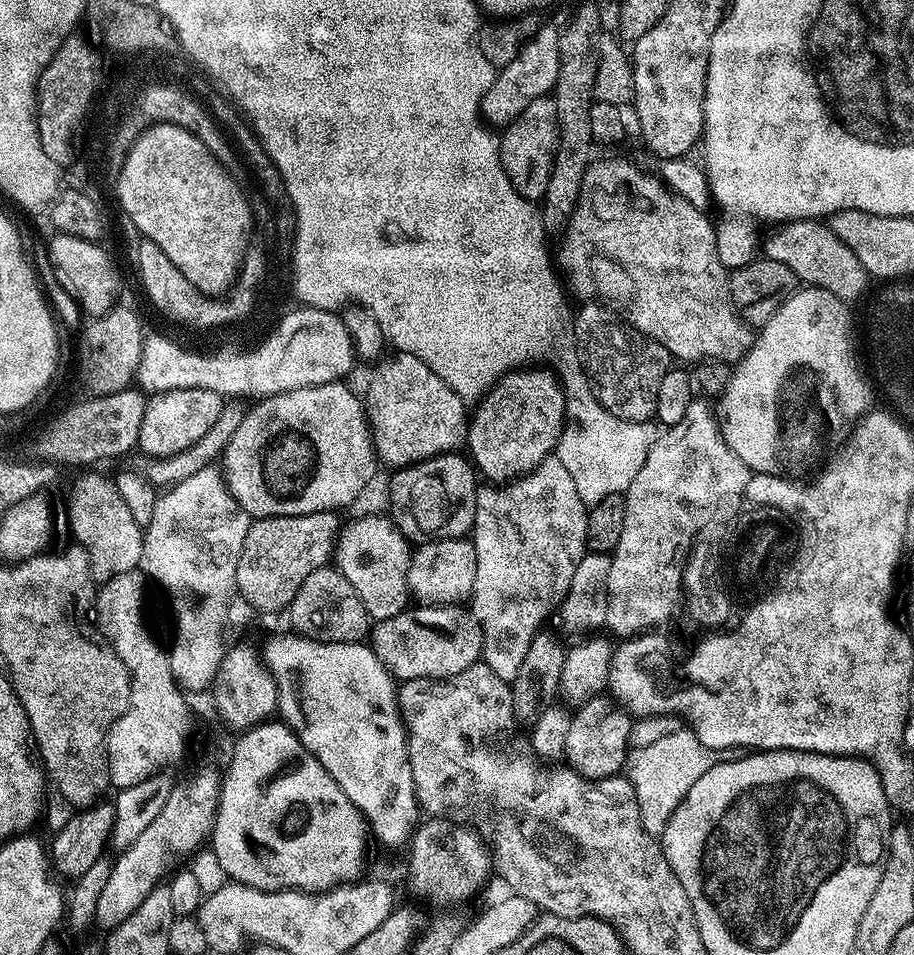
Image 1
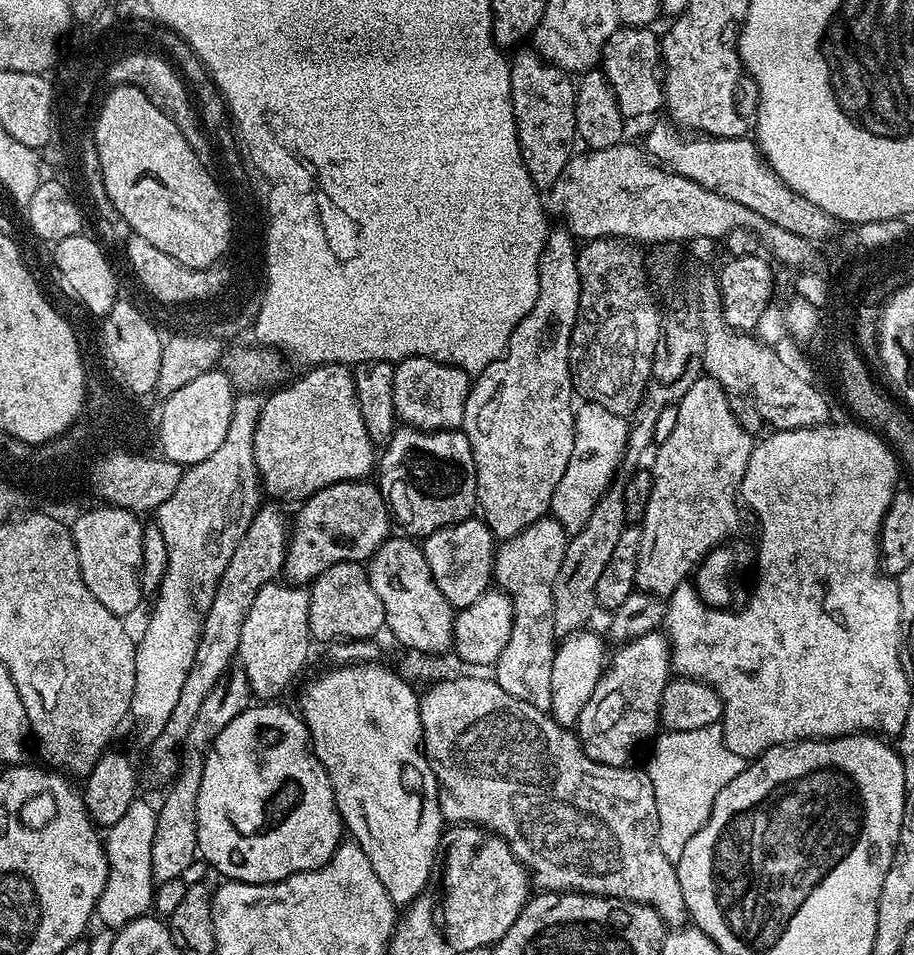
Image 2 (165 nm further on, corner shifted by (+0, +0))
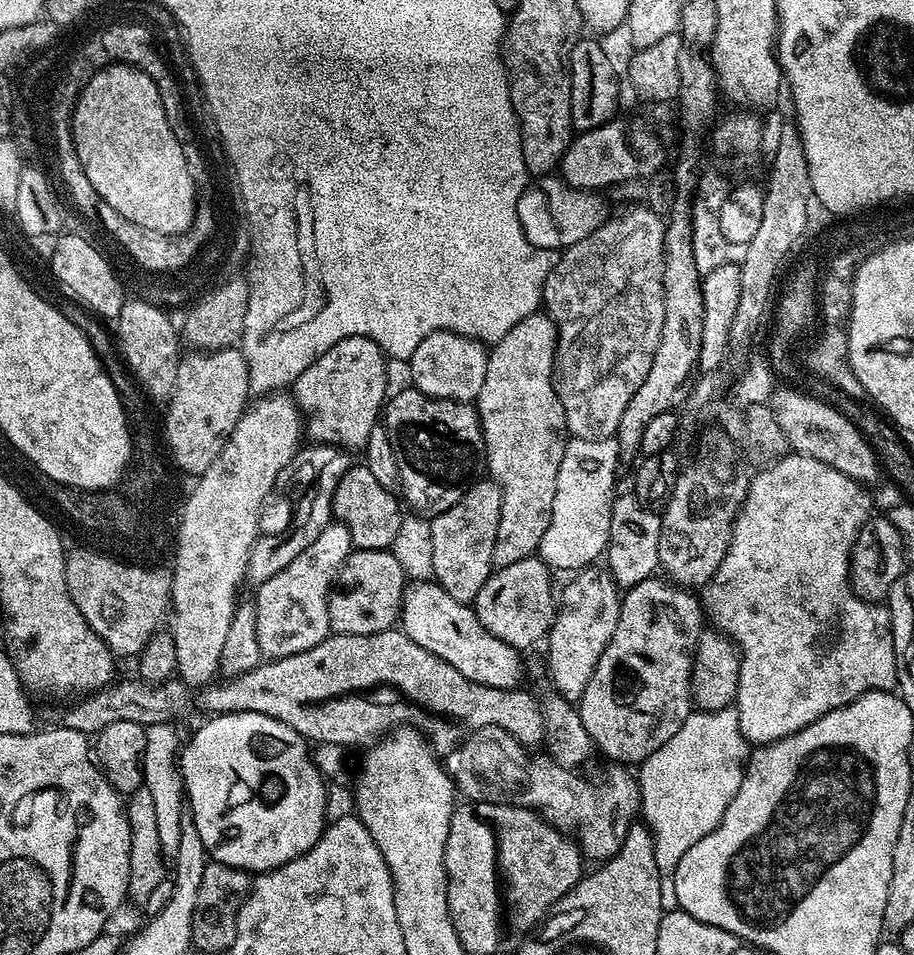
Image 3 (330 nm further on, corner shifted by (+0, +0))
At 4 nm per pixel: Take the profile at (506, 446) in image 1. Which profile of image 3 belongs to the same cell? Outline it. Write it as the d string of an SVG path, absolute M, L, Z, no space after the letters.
M536 311L533 316L522 318L506 338L502 338L498 343L491 345L486 364L486 378L482 381L482 390L478 398L474 401L474 407L480 415L480 428L484 431L484 459L486 461L486 472L491 479L495 480L502 494L502 518L498 522L498 538L494 538L494 558L492 559L493 569L502 566L510 566L513 562L522 562L522 558L537 555L542 534L546 534L546 526L550 526L550 514L554 510L554 490L558 486L558 466L562 466L562 454L564 447L570 439L568 427L566 426L566 414L562 410L562 402L554 390L552 381L552 371L556 361L556 324L543 311Z

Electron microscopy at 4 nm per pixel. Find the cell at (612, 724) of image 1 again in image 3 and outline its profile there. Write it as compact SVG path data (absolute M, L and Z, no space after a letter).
M664 578L643 580L638 582L638 586L627 589L623 593L620 613L618 614L618 626L614 626L614 634L610 638L606 650L602 650L602 658L598 658L598 666L578 701L582 726L586 726L586 734L590 734L595 751L599 755L601 752L602 755L616 760L612 762L617 765L639 766L643 764L646 758L650 758L650 754L654 754L654 750L658 750L658 746L666 746L666 742L670 742L670 738L674 738L674 734L678 734L678 730L682 730L682 722L686 722L686 718L694 710L692 702L692 653L695 652L696 644L700 640L700 633L705 627L706 617L702 611L701 601L697 597L695 600L692 596L695 595L689 589L681 588Z

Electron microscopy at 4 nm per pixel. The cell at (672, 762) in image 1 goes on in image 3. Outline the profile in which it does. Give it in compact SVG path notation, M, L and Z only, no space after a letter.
M735 707L713 712L693 710L686 722L682 722L682 730L639 765L640 811L652 831L654 862L658 862L665 912L675 912L678 908L674 874L678 862L682 862L682 854L686 854L694 842L702 842L702 838L722 822L730 798L734 798L738 786L742 786L749 755L750 745L740 732Z

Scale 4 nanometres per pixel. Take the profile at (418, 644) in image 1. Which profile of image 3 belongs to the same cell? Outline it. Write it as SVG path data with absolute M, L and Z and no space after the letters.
M539 555L522 558L522 562L513 562L510 566L495 569L490 578L478 590L474 607L482 626L494 638L506 642L511 648L525 650L543 641L552 629L558 607L557 597L552 597L552 576L547 564Z

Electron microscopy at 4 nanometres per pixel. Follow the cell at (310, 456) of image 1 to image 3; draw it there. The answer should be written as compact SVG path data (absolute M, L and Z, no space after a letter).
M355 336L342 338L338 346L330 346L326 354L306 366L295 382L294 399L306 421L307 439L345 450L363 449L390 392L387 363L384 351L373 340Z

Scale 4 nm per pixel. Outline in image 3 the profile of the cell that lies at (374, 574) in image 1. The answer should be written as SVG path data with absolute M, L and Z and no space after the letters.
M431 579L417 580L405 587L404 605L400 607L398 624L410 639L422 646L422 650L430 650L430 654L438 654L442 662L450 662L450 666L454 666L462 678L495 688L521 687L520 679L524 676L521 653L494 638L494 634L482 626L472 604L463 604L458 602L458 598L450 598L450 594L446 594L446 590L442 590L442 586Z

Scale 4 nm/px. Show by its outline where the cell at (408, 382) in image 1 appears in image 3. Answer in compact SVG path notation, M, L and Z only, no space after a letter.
M453 332L430 334L418 342L418 350L414 350L412 357L406 361L406 368L412 371L411 387L430 398L474 402L486 378L488 353L489 349L485 345L469 336Z

